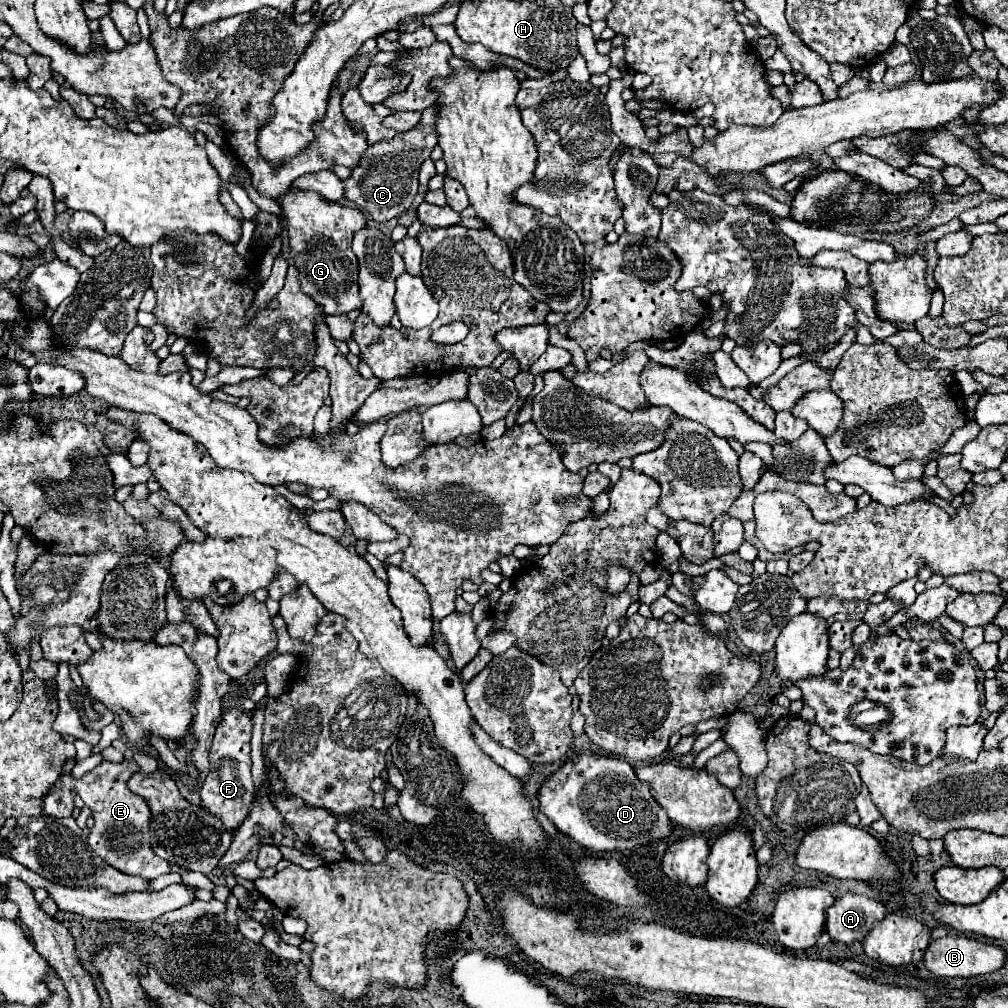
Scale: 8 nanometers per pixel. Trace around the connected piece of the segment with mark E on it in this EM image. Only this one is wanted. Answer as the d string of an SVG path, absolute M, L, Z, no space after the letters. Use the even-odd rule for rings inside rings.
M104 760L92 772L84 774L82 778L72 778L70 774L60 776L54 786L50 786L48 796L42 802L42 814L52 818L68 816L68 800L72 800L72 792L80 794L84 804L92 810L94 828L88 834L90 848L112 868L124 874L136 874L144 880L154 880L162 874L170 874L170 864L156 856L152 846L148 846L148 830L150 830L150 808L144 798L134 794L128 788L128 780L136 774L140 766L134 760L124 760L120 764ZM112 834L112 838L108 838Z

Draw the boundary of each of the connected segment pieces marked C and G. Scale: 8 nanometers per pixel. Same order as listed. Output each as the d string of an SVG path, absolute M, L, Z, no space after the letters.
M424 110L416 128L396 134L390 142L376 142L366 148L358 166L352 168L350 178L344 180L344 198L354 202L360 210L370 214L376 222L388 222L404 214L418 194L418 172L424 160L430 158L432 148L438 144L436 110Z
M288 190L278 198L278 204L284 210L290 234L290 254L300 272L302 290L324 310L324 314L348 314L360 310L358 260L352 252L352 236L366 226L364 214L354 208L326 202L318 194L304 190Z

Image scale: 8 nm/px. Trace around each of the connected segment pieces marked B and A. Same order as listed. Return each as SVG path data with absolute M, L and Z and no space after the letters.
M944 936L934 940L926 954L924 954L924 966L936 976L936 978L970 978L970 976L982 976L988 972L996 972L1006 962L1006 950L994 944L980 942L976 938L968 936Z
M846 894L826 912L826 930L832 940L852 944L862 940L876 922L886 916L886 906L878 900Z

